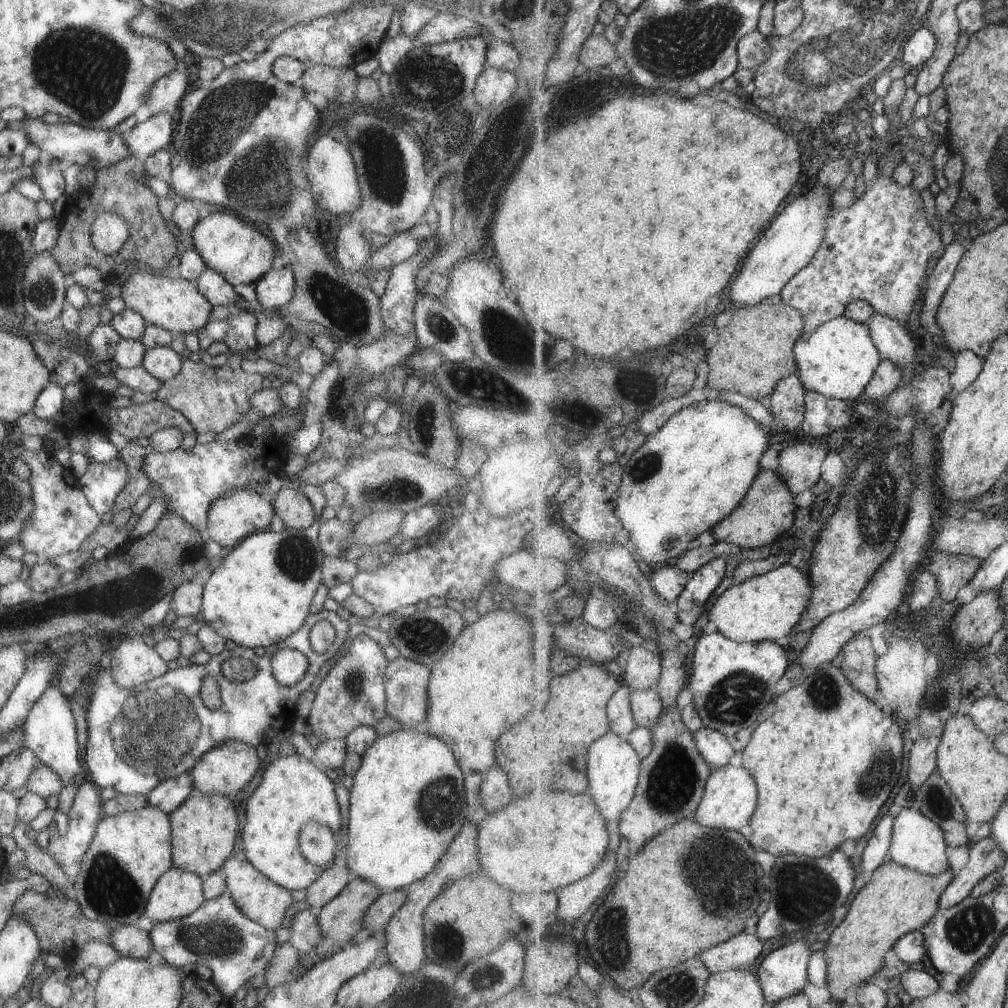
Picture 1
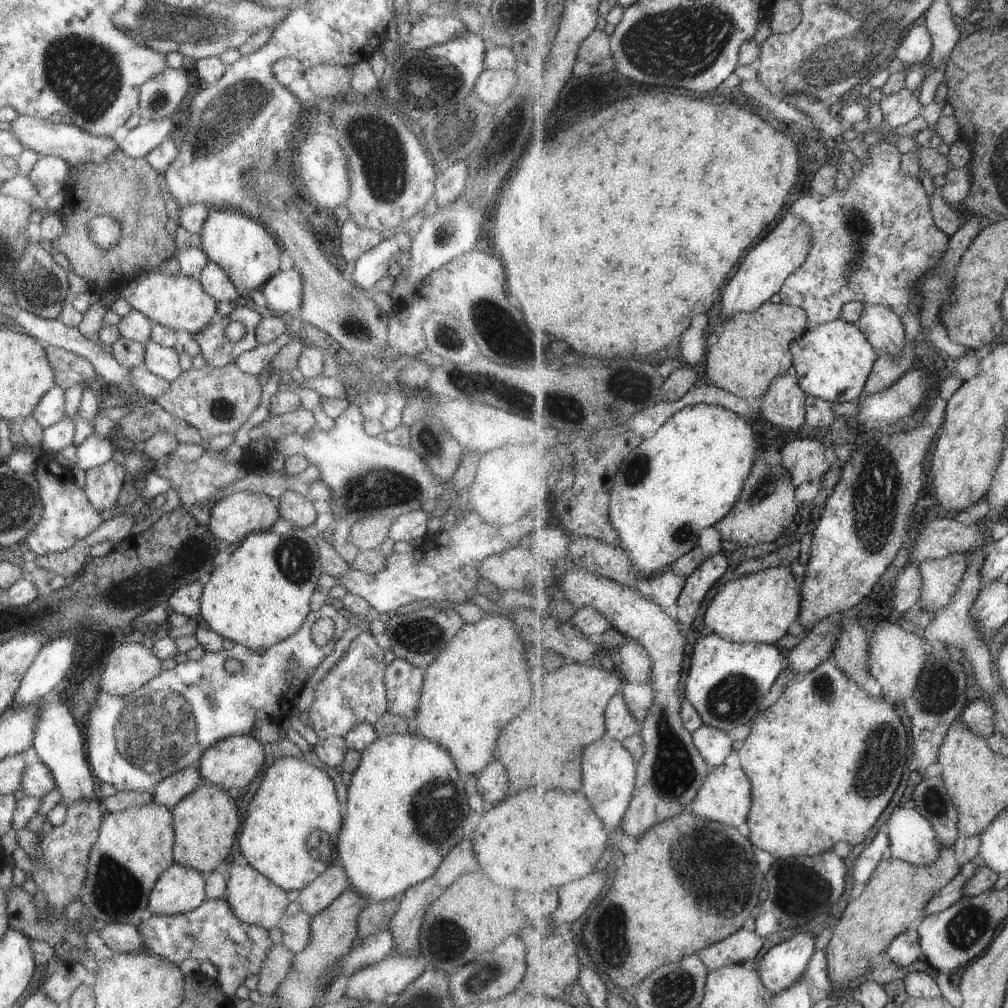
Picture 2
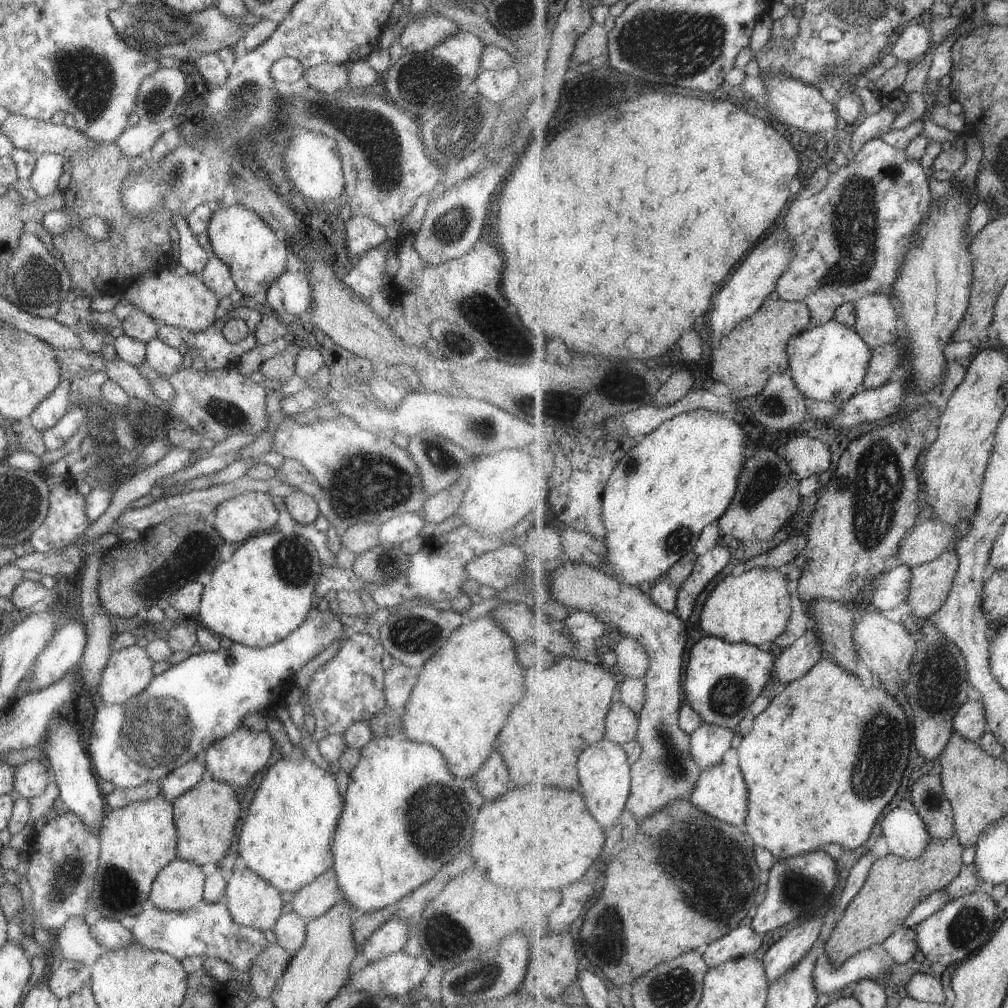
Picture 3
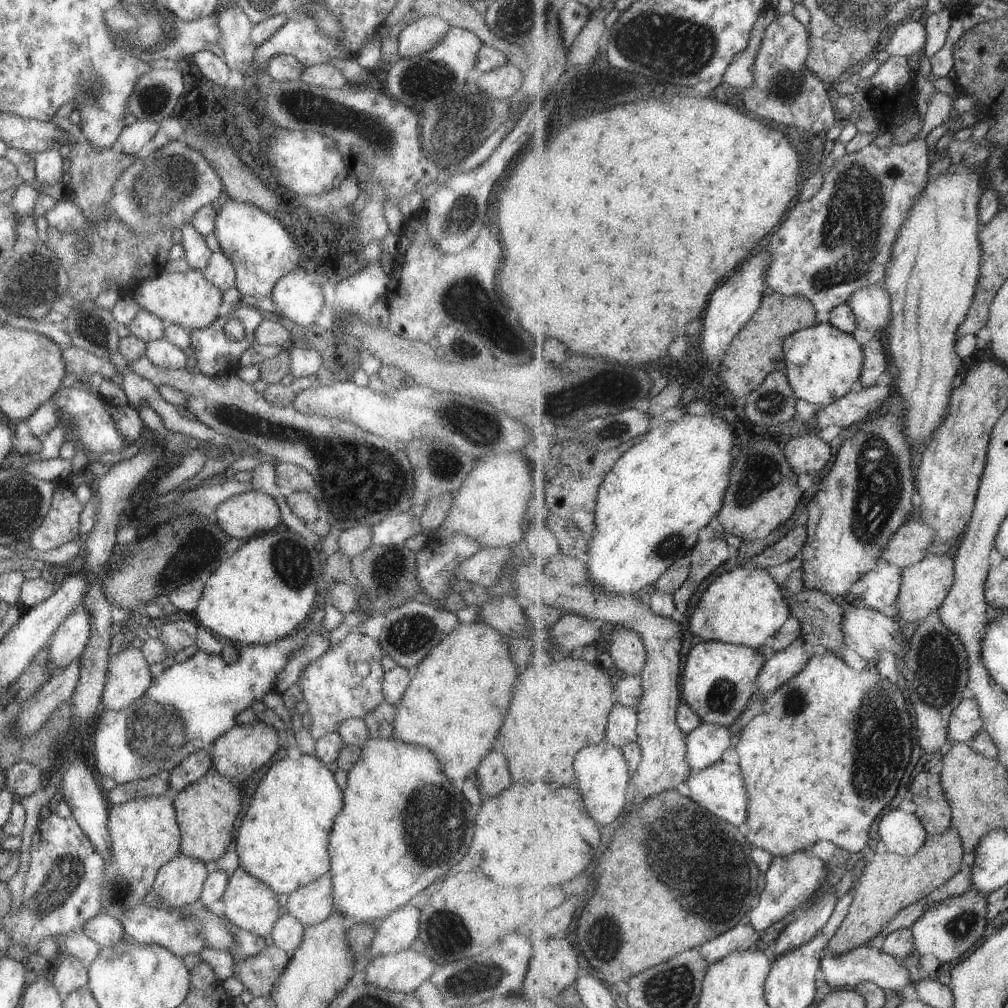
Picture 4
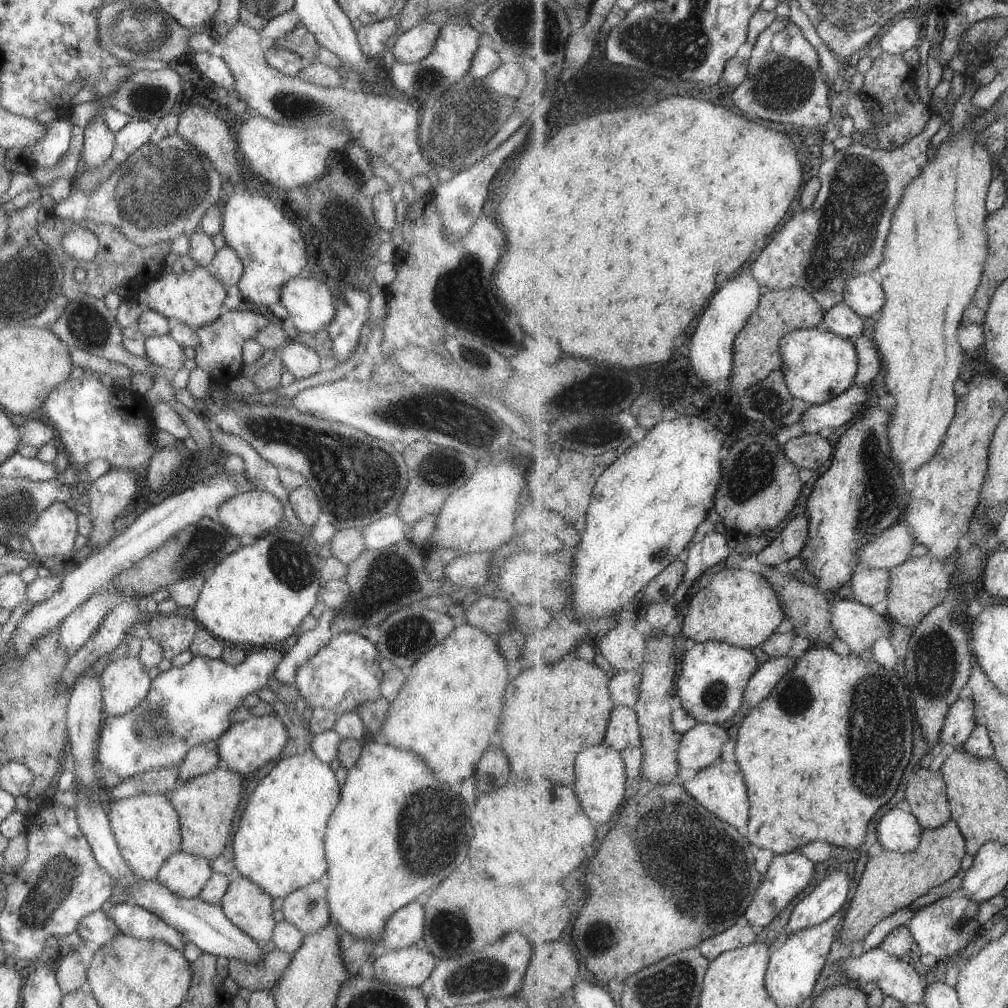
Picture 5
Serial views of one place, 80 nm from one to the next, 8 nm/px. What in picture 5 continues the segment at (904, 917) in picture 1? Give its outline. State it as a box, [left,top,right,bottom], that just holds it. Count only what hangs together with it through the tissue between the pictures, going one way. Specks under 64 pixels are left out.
[838,819,966,945]

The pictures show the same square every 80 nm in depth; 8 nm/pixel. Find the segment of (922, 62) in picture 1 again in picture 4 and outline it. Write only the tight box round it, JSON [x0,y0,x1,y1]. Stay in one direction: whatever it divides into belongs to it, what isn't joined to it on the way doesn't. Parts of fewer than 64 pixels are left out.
[884,19,927,57]

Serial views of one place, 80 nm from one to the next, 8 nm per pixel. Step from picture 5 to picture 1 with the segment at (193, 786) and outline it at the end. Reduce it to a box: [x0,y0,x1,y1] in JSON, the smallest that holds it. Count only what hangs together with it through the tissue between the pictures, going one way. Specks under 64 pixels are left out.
[168,787,239,880]

